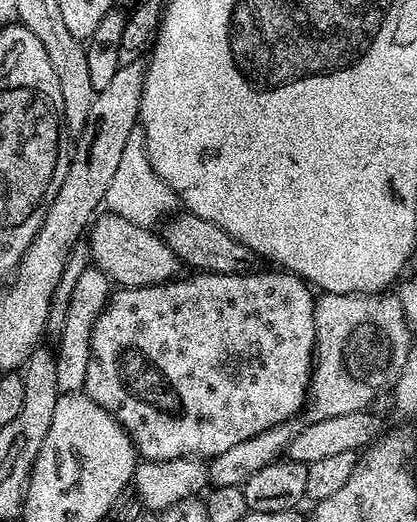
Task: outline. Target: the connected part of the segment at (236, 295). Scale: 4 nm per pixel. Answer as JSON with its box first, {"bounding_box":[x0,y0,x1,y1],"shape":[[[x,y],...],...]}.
{"bounding_box":[84,269,317,461],"shape":[[[254,269],[244,275],[228,275],[227,273],[199,271],[189,273],[186,279],[184,279],[184,277],[178,277],[170,279],[168,283],[156,283],[155,285],[147,285],[146,287],[123,287],[114,290],[112,294],[110,294],[109,301],[106,303],[105,308],[97,315],[97,320],[91,333],[91,361],[87,365],[87,381],[85,382],[84,394],[90,395],[98,405],[103,409],[107,409],[107,413],[111,413],[111,417],[115,417],[115,421],[119,421],[119,425],[131,437],[133,447],[137,450],[138,456],[140,456],[142,460],[171,461],[172,459],[200,459],[202,461],[208,461],[217,455],[227,453],[227,449],[233,448],[234,445],[239,445],[239,441],[247,441],[272,427],[278,427],[281,423],[290,422],[294,417],[297,417],[293,415],[300,416],[302,414],[309,397],[309,381],[313,377],[313,364],[315,362],[315,348],[317,345],[317,329],[315,327],[315,309],[317,305],[315,302],[315,291],[310,284],[306,283],[305,280],[297,275],[291,274],[290,271],[280,269],[269,270],[273,271]]]}

